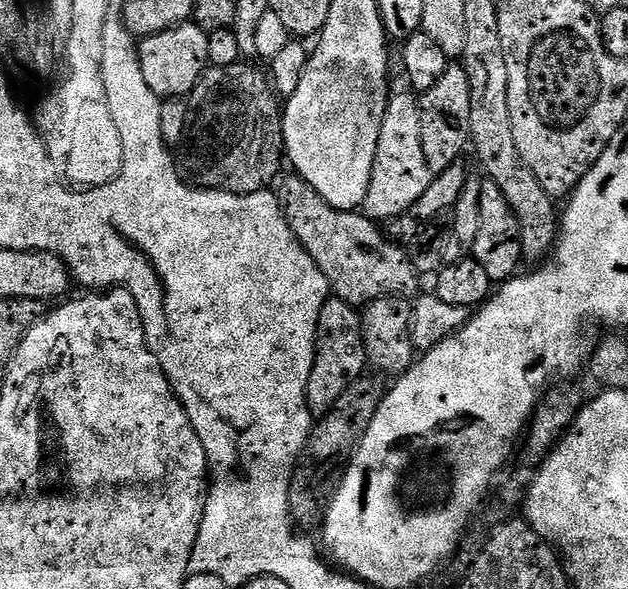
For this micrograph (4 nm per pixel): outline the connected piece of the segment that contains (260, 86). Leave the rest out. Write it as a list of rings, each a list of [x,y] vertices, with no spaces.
[[[215,65],[206,68],[197,86],[187,95],[187,123],[181,144],[175,149],[175,164],[198,189],[224,189],[226,193],[242,195],[268,190],[281,169],[281,161],[283,165],[283,109],[279,98],[270,78],[259,70],[249,65]]]

